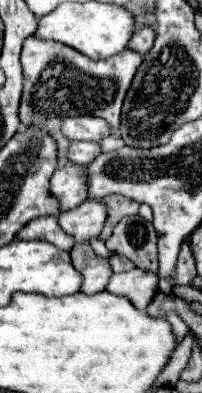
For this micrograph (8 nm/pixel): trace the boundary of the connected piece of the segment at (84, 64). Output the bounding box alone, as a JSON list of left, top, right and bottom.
[19,36,141,130]

